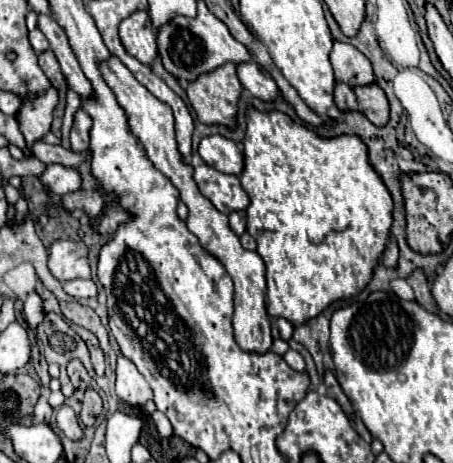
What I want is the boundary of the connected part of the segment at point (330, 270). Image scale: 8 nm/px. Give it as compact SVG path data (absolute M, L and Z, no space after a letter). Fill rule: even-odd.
M253 108L247 112L247 134L245 134L245 168L241 172L241 186L247 192L251 204L247 208L247 232L257 240L257 252L265 262L265 278L267 278L267 312L271 318L285 318L291 320L295 326L309 322L311 318L319 316L325 308L329 308L337 300L349 300L355 298L373 278L373 268L377 266L387 238L389 238L389 228L393 224L393 202L391 196L381 182L379 174L373 170L373 166L367 160L367 148L357 136L339 136L331 140L319 138L315 132L305 128L303 124L293 122L289 116L281 112L269 112L261 114Z

